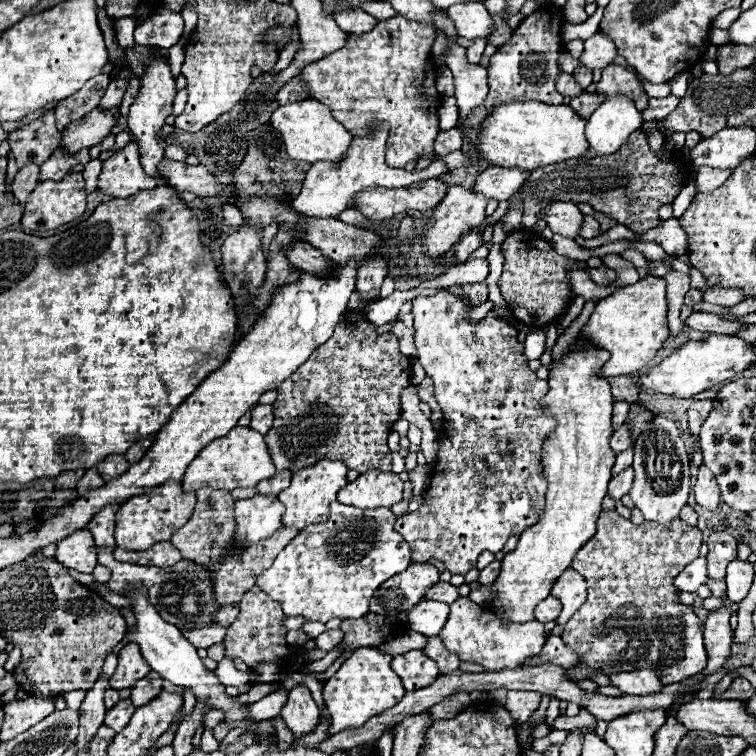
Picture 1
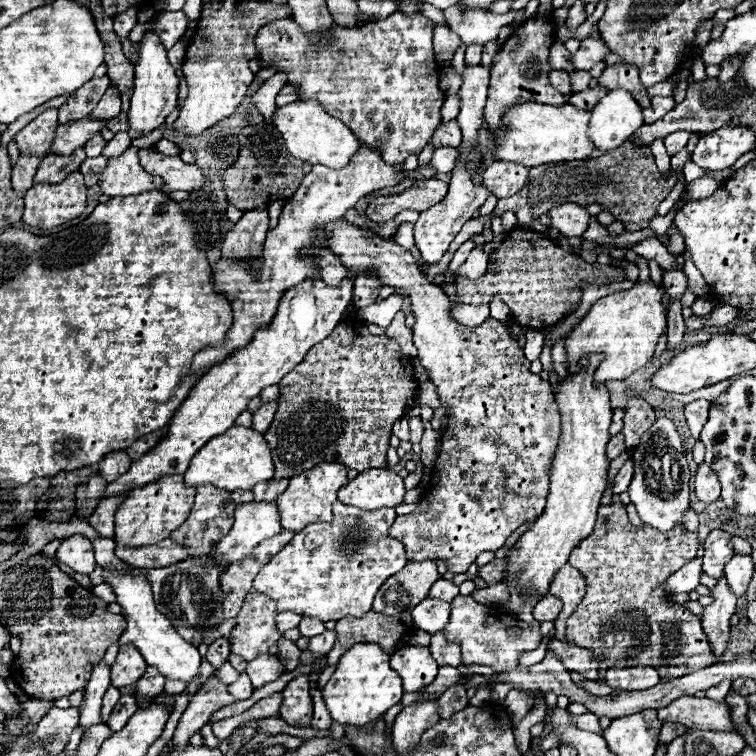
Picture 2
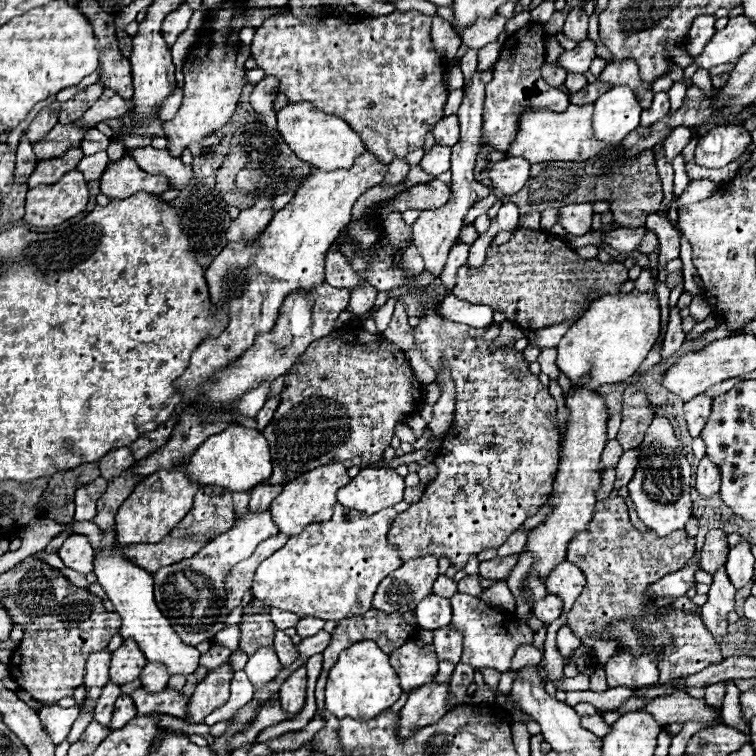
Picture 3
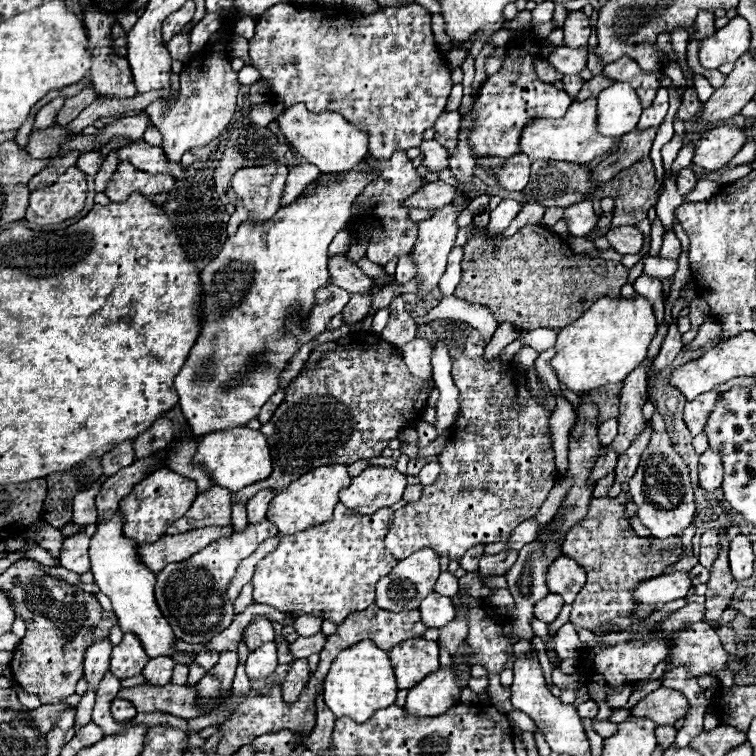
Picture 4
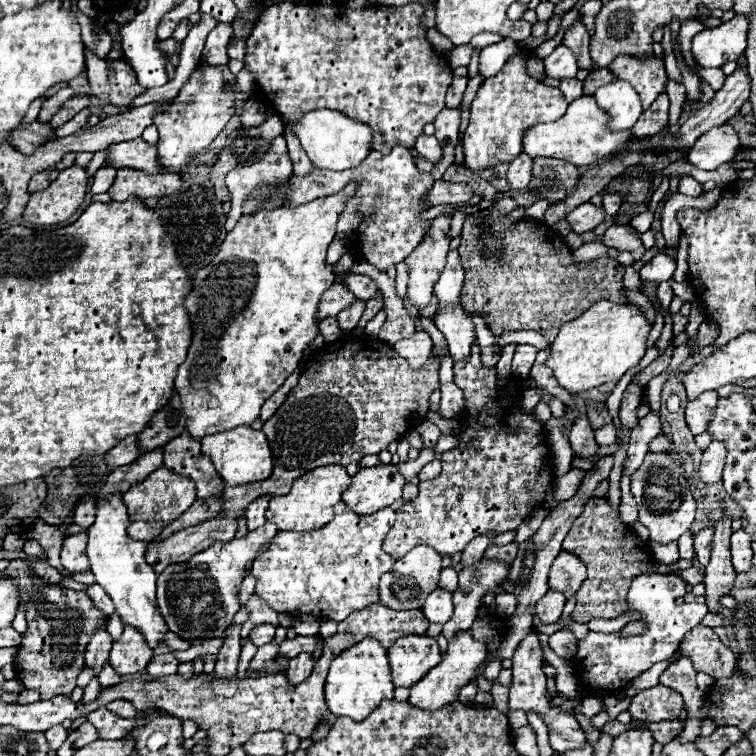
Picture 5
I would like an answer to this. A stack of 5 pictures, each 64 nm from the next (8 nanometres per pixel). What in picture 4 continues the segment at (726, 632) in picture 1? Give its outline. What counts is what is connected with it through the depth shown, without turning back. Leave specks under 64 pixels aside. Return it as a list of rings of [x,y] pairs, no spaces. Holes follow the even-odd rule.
[[[720,530],[720,554],[710,570],[710,582],[708,582],[708,592],[706,592],[706,614],[704,620],[710,622],[714,630],[720,628],[716,624],[722,616],[722,612],[730,606],[730,600],[736,590],[736,582],[730,574],[728,568],[728,540],[726,540],[726,530]]]

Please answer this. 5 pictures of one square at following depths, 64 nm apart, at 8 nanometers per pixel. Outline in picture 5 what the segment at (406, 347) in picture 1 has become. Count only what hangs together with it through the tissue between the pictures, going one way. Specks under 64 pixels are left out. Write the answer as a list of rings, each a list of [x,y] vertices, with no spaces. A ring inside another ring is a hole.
[[[355,261],[350,269],[351,274],[364,274],[369,276],[384,294],[384,312],[386,312],[386,322],[380,330],[380,340],[386,344],[394,344],[398,340],[410,338],[416,332],[416,322],[404,308],[404,300],[396,294],[394,280],[386,272],[378,270],[373,265],[364,261]]]

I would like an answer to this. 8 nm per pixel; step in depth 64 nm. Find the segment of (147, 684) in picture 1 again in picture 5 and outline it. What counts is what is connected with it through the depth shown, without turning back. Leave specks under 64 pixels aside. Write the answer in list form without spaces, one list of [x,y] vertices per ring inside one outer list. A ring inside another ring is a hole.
[[[168,652],[168,654],[154,656],[154,658],[148,662],[146,672],[148,672],[154,680],[162,680],[164,676],[176,674],[176,668],[178,668],[178,660],[174,658],[174,652]]]

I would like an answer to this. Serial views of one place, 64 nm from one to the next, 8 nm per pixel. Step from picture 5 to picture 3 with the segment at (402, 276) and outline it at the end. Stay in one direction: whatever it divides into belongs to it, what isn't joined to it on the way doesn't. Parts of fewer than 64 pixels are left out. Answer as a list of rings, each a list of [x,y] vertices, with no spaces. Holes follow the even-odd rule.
[[[410,244],[406,250],[404,250],[404,268],[410,272],[410,274],[420,274],[424,270],[424,262],[422,262],[422,256],[418,254],[418,250]]]

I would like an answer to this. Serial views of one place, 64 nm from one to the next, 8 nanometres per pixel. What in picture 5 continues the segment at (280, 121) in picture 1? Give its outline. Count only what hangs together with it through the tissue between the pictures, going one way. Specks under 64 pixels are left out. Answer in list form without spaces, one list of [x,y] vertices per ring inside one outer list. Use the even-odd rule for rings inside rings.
[[[316,110],[302,114],[298,122],[284,124],[284,132],[292,132],[298,136],[302,150],[308,154],[312,164],[322,170],[348,170],[356,168],[368,154],[370,154],[370,140],[372,140],[372,130],[370,126],[350,120],[348,116],[334,112],[334,110]]]

